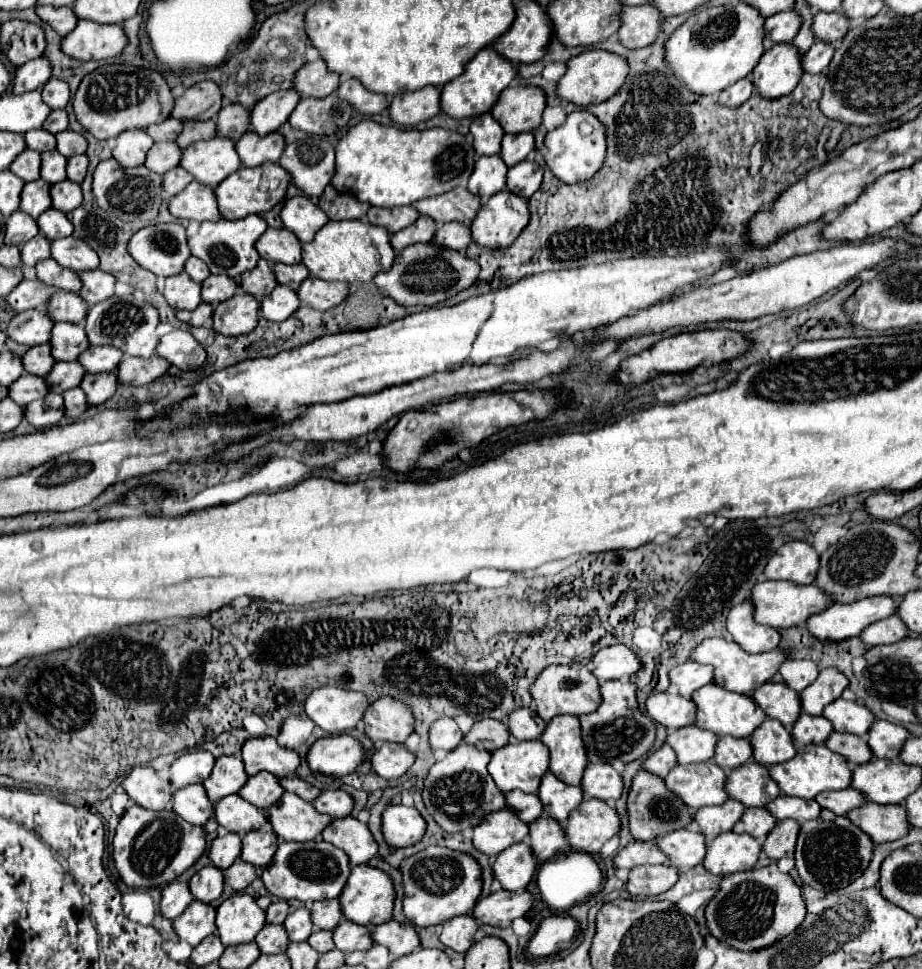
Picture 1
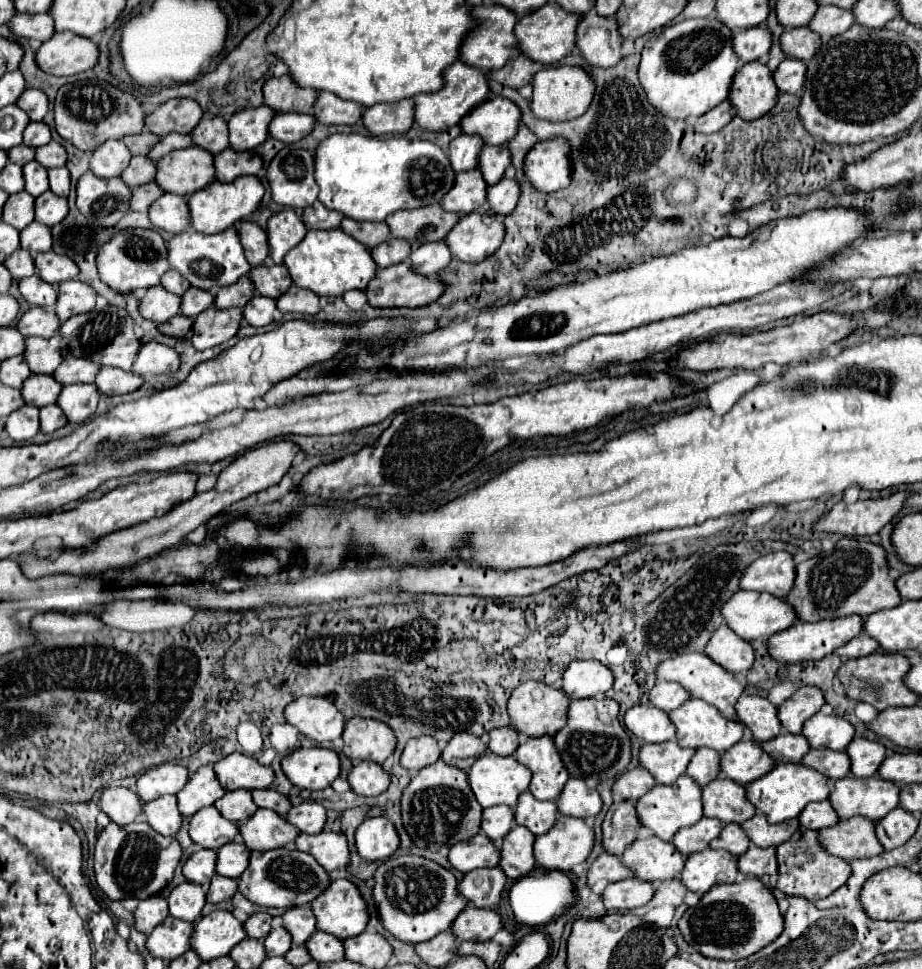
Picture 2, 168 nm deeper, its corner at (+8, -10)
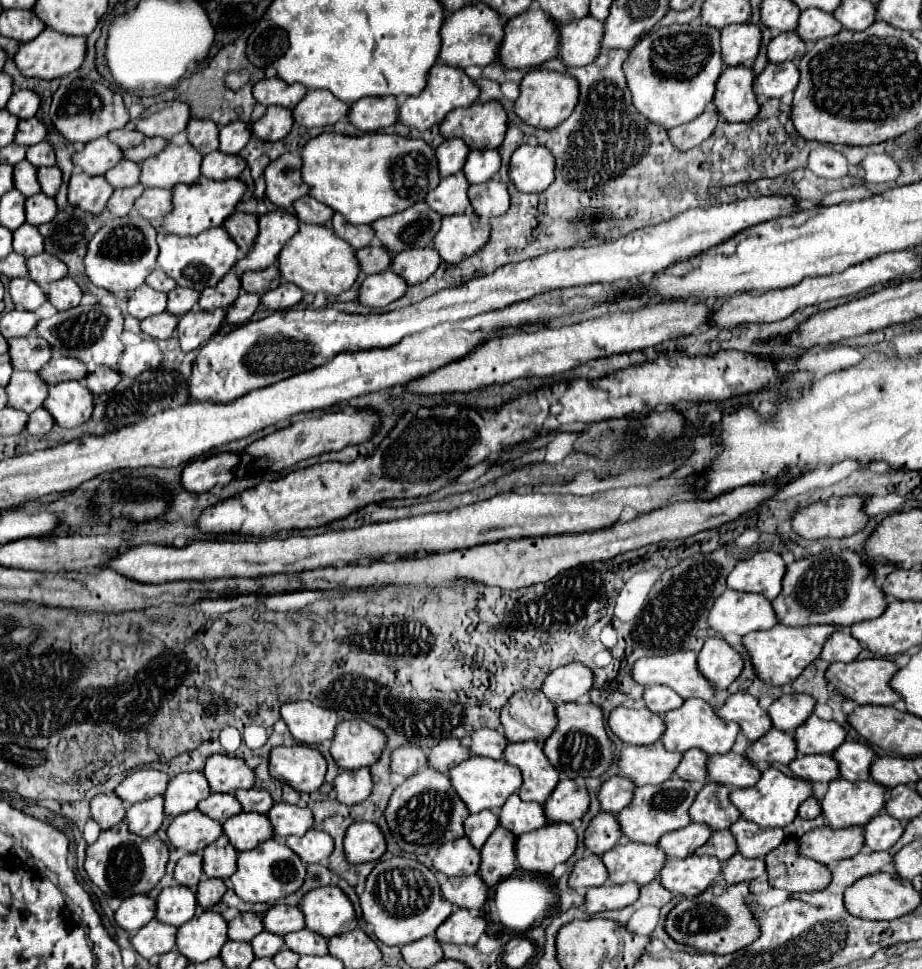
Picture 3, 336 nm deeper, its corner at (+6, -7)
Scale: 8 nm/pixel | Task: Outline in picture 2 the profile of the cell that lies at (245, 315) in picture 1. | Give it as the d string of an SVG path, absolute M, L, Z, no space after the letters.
M209 307L203 313L199 313L193 321L193 335L191 335L191 345L199 351L227 343L239 329L243 319L241 309L215 309Z

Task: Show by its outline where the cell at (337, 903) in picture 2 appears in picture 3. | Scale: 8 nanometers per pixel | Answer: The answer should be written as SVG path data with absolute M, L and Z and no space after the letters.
M323 886L307 892L301 900L301 910L309 930L321 936L337 936L357 928L353 902L339 886Z

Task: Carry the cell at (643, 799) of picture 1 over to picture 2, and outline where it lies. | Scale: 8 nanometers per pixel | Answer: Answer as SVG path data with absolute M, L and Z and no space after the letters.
M615 801L603 819L603 849L611 855L621 855L635 841L639 821L631 801Z

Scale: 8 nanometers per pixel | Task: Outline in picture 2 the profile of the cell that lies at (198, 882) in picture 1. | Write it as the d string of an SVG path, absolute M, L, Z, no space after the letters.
M181 883L169 893L169 915L195 923L205 905L205 891L195 883Z

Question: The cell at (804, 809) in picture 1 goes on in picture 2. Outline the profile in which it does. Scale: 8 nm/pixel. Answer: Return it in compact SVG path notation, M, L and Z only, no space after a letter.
M753 815L745 823L741 823L741 827L753 845L765 849L765 847L777 847L779 843L785 843L799 829L799 821L791 819L787 823L771 825L767 823L767 819L763 819L763 815Z

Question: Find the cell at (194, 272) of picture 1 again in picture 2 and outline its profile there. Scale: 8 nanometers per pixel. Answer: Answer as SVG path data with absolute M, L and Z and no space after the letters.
M167 271L161 279L161 287L175 293L175 295L183 295L189 289L187 279L183 279L183 275L179 275L177 271Z

